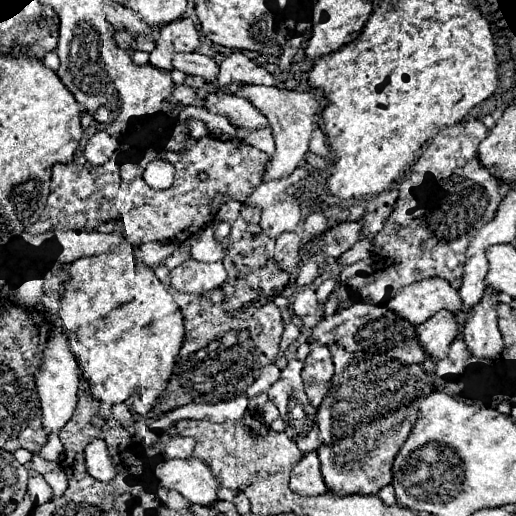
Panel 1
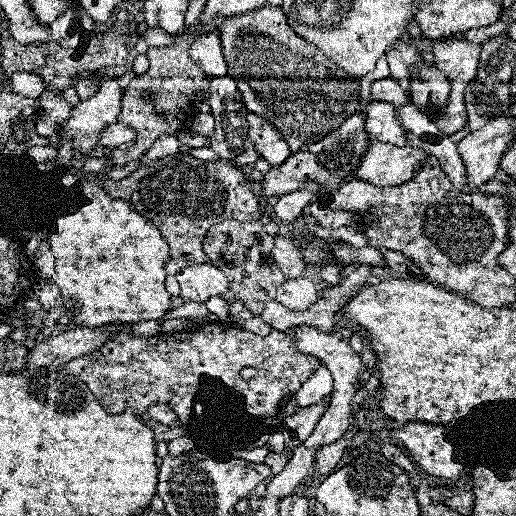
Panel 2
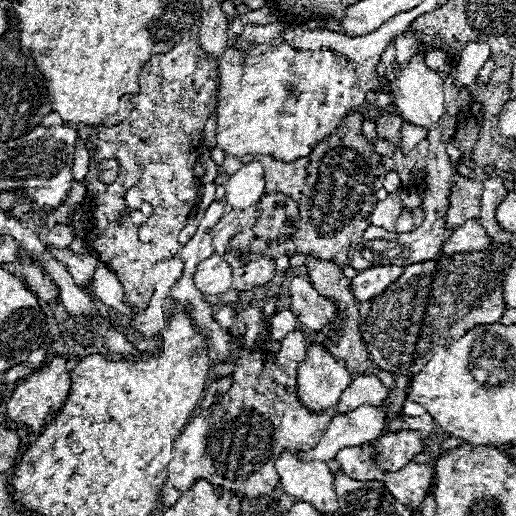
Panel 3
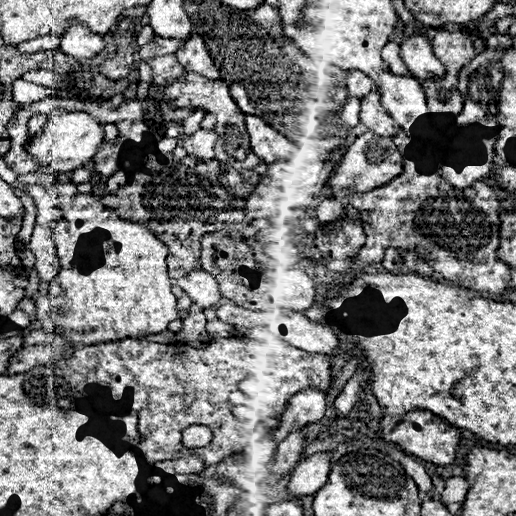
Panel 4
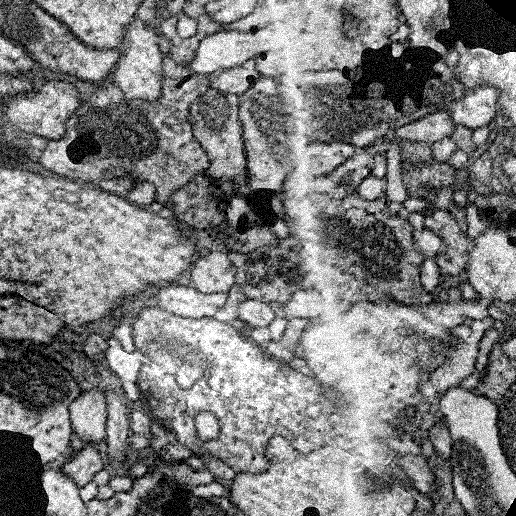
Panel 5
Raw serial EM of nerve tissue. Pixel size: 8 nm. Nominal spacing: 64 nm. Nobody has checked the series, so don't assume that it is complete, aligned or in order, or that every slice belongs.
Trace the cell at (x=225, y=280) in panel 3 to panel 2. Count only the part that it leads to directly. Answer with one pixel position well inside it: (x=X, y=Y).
(x=300, y=296)

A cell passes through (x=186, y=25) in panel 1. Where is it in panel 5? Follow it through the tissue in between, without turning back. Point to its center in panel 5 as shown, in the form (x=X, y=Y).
(x=82, y=466)

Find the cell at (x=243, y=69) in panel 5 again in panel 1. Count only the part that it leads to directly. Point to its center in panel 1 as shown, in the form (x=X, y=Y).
(x=436, y=332)

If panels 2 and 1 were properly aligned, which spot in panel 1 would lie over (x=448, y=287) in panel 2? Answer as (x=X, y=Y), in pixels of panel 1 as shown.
(x=417, y=164)

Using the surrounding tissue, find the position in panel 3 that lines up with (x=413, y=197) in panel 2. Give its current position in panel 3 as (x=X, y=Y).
(x=282, y=411)

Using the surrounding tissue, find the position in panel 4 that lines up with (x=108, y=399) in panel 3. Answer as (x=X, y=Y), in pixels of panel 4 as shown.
(x=418, y=371)

